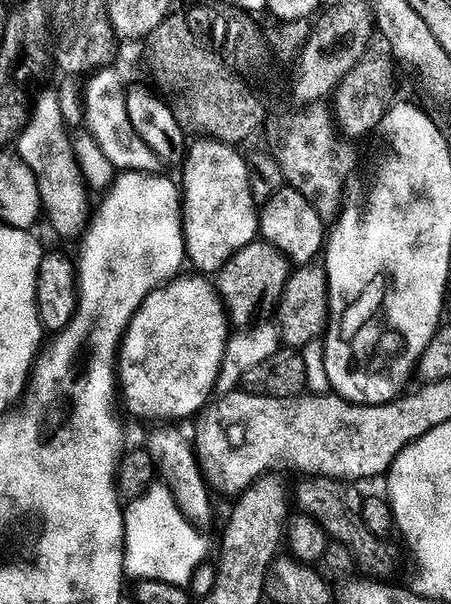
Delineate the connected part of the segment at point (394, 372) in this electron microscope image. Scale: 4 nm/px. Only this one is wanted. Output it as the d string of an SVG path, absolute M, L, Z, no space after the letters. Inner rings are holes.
M384 322L384 332L376 334L380 338L376 338L378 342L374 344L374 348L362 348L360 354L350 354L352 360L346 364L344 370L334 370L336 364L326 362L326 372L329 374L329 382L331 391L337 396L342 396L352 404L391 404L405 391L404 387L408 384L408 379L413 379L414 373L417 371L419 358L408 358L408 326L394 326L394 324L386 324ZM390 326L392 326L392 334L390 334ZM398 328L402 328L398 332ZM390 336L392 344L390 344Z

